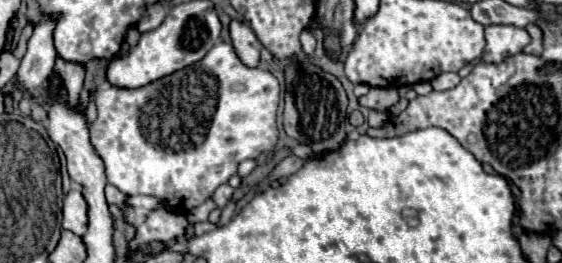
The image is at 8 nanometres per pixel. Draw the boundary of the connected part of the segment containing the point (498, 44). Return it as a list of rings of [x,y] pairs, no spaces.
[[[491,24],[485,28],[487,46],[483,50],[483,62],[501,62],[507,56],[519,54],[529,42],[531,36],[525,28],[509,24]]]

